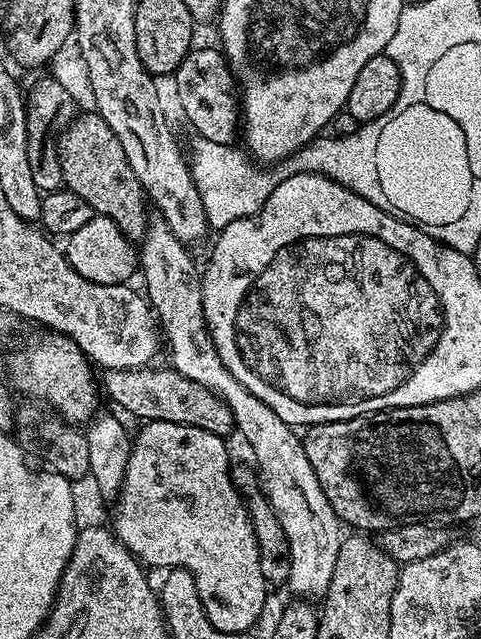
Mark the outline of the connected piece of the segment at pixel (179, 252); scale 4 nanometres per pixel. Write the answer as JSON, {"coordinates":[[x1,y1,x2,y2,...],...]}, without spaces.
{"coordinates":[[151,216,150,227,140,242,140,277,142,273,143,279,146,280,144,293,156,314,165,348,166,345,170,348,169,364,180,375,192,379,192,383,200,383,200,387,208,387,208,391,212,391,221,401,228,403,234,416,237,436,242,436,250,444,250,449,254,452,253,464,260,474,265,495,276,511,276,519,280,519,280,527,284,527,284,535,288,535,290,570,285,584,292,592,302,596,299,598,321,598,332,583,332,571,336,571,336,559,340,555,344,526,338,520,336,511,332,511,332,503,328,503,328,495,324,495,312,471,312,463,308,463,303,438,299,434,297,437,294,434,297,432,288,423,284,423,284,419,280,419,280,415,276,415,276,411,272,411,268,403,256,399,256,395,252,395,252,391,248,391,248,387,244,387,244,383,240,383,240,379,233,377,228,367,224,367,202,314,202,274,200,265,190,258,190,252,191,250,183,245,180,239,176,239,176,235,172,235,168,223,164,223,162,217]]}

